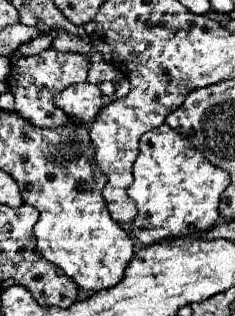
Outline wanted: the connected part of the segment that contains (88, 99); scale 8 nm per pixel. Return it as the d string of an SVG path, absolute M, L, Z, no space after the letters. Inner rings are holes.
M90 82L68 86L64 92L60 92L56 96L54 104L58 108L62 108L66 114L80 118L82 124L92 122L104 106L100 88L90 84Z

